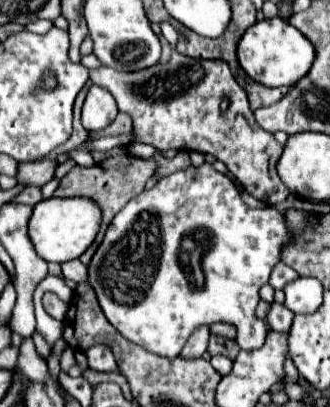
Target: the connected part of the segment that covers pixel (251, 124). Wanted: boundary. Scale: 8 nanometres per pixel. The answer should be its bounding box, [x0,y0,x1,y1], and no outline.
[91,52,289,204]

